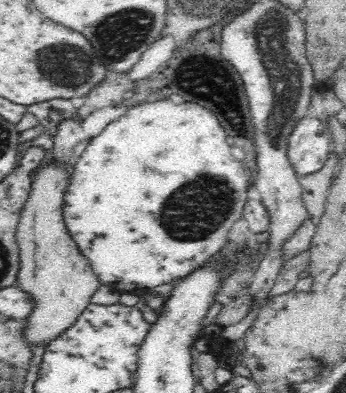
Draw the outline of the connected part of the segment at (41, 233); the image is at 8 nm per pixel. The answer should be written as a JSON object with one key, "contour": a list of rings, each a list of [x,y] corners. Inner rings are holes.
{"contour":[[[51,161],[37,169],[32,175],[32,192],[29,200],[25,202],[21,220],[17,226],[16,241],[20,252],[20,270],[17,276],[17,285],[24,291],[33,295],[35,311],[31,313],[28,322],[28,340],[32,345],[47,344],[59,336],[63,330],[73,326],[81,313],[85,311],[90,302],[91,295],[101,286],[99,277],[93,272],[89,259],[77,246],[65,225],[65,194],[69,184],[69,171],[60,168],[56,162]]]}

